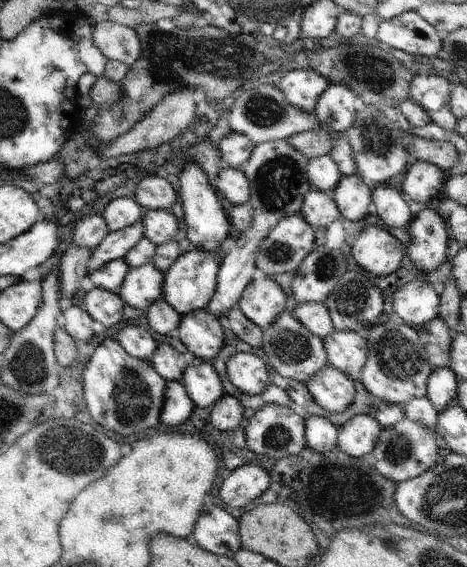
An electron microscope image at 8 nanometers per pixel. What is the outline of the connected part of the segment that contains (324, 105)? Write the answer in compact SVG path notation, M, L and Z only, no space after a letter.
M330 84L317 101L314 112L326 126L330 126L336 133L345 133L356 119L357 111L354 107L356 97L357 95L350 89L346 89L344 85Z

